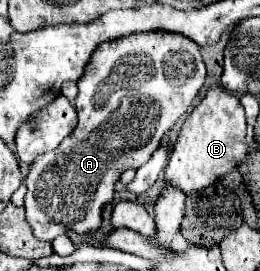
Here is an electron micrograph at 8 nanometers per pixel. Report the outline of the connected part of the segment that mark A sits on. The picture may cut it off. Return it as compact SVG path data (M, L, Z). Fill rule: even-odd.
M142 31L142 33L132 33L132 35L126 35L124 39L114 39L112 43L102 43L100 47L96 47L96 51L92 53L92 59L86 63L84 67L84 75L78 79L78 97L74 101L76 105L76 111L78 111L78 125L76 129L72 131L72 135L68 135L68 139L64 139L60 143L60 147L56 151L50 151L50 153L44 153L40 155L32 167L30 167L30 173L26 177L26 187L28 187L28 193L26 193L26 219L28 223L32 225L34 229L34 235L38 239L44 239L44 241L52 241L56 239L58 235L66 235L70 231L76 231L80 235L84 233L90 233L94 229L100 227L102 219L100 219L100 211L102 207L112 201L114 197L114 185L116 181L120 179L120 175L126 171L126 169L138 169L142 167L150 157L152 153L158 149L162 137L174 127L174 123L178 121L178 117L182 113L186 113L186 109L190 107L192 99L198 95L198 91L202 89L204 85L204 77L206 77L206 67L202 63L202 57L200 57L200 45L192 43L190 39L184 39L184 35L168 35L168 31Z

